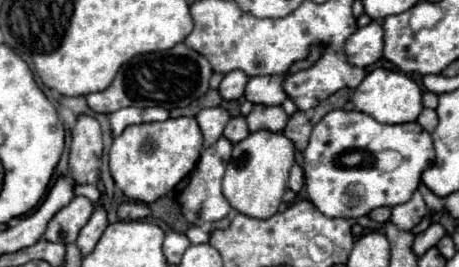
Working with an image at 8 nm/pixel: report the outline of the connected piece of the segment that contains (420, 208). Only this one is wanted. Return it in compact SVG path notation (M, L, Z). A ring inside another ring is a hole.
M419 191L413 193L413 197L407 203L395 205L391 209L391 223L397 225L403 231L411 231L423 217L427 215L427 207L425 201L421 197Z

